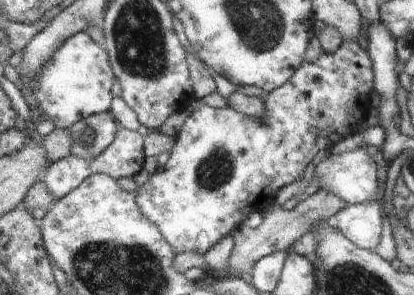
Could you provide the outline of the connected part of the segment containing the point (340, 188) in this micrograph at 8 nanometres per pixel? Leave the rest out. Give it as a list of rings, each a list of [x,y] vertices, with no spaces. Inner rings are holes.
[[[359,147],[343,154],[331,154],[325,160],[321,160],[315,168],[315,181],[316,188],[325,188],[327,192],[333,192],[345,204],[359,205],[367,202],[377,191],[377,166],[370,160],[365,147]]]

